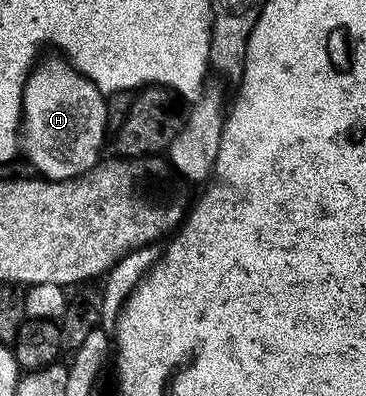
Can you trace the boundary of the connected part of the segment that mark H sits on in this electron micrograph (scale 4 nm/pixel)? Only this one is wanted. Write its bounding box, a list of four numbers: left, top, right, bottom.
[19,59,109,180]

